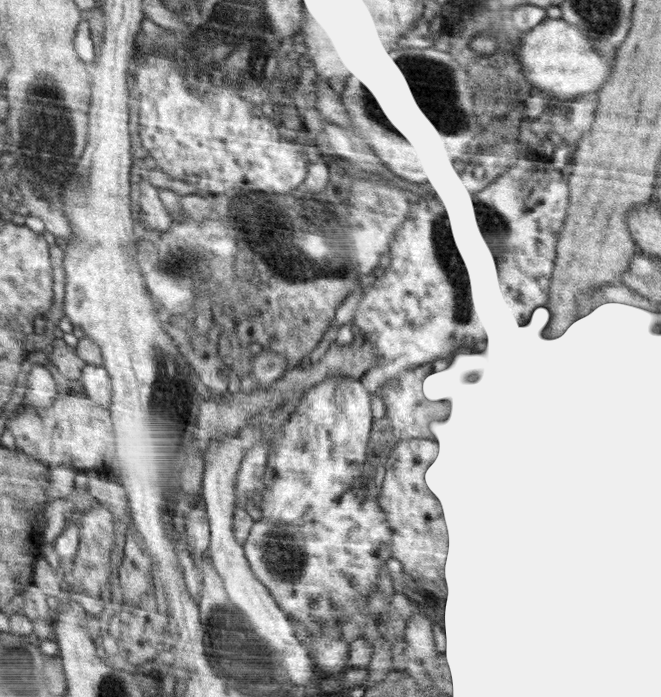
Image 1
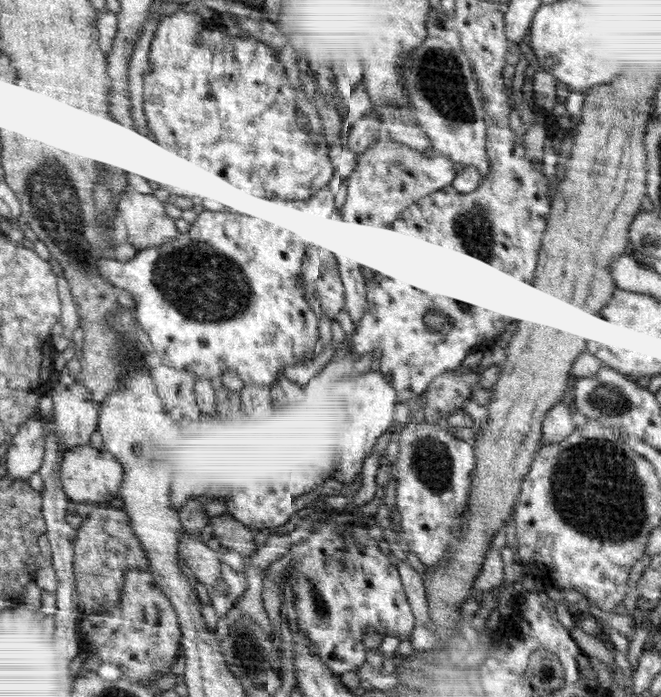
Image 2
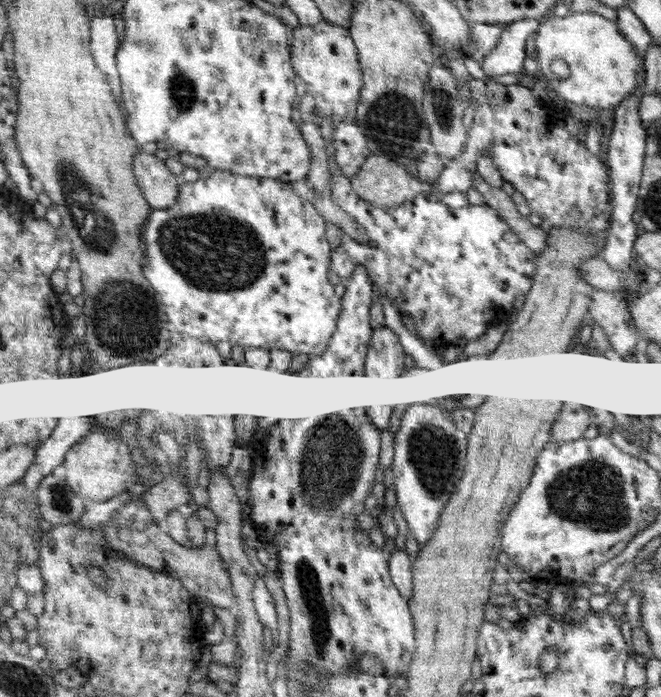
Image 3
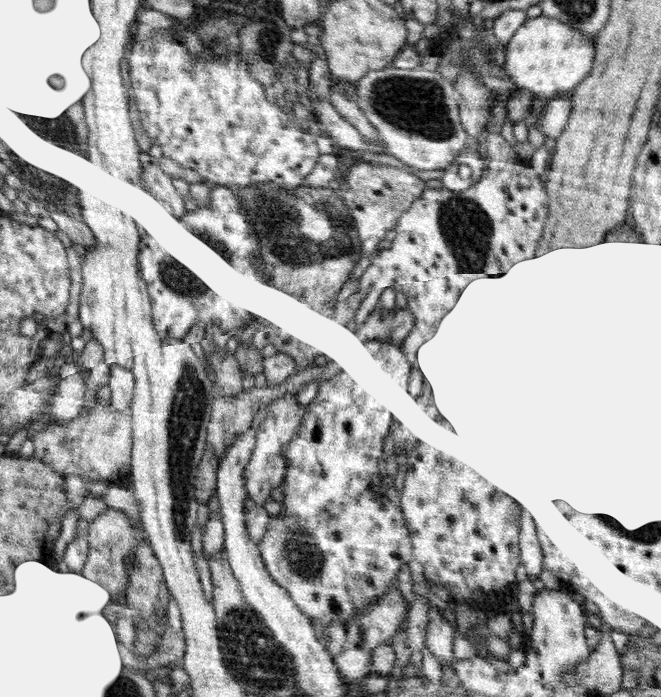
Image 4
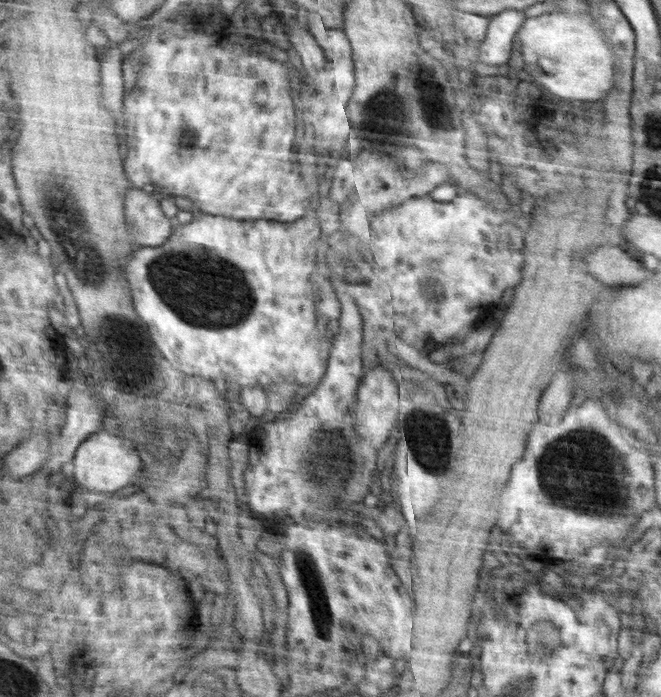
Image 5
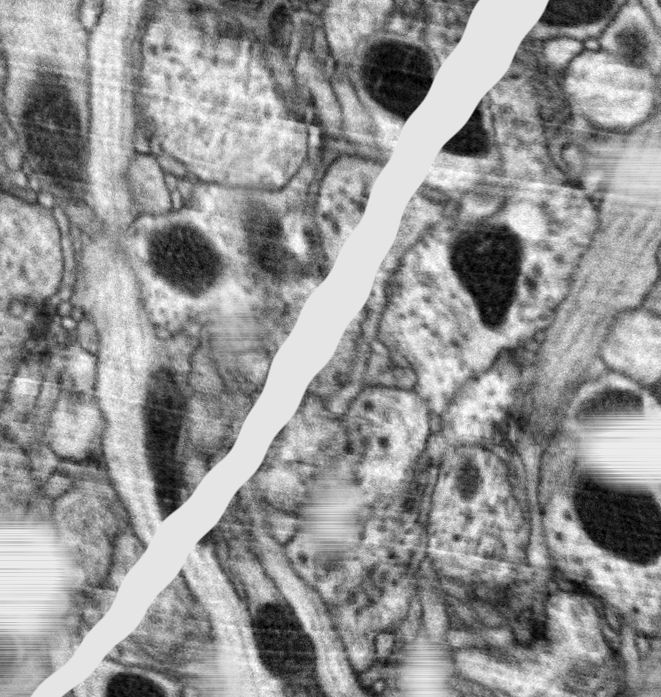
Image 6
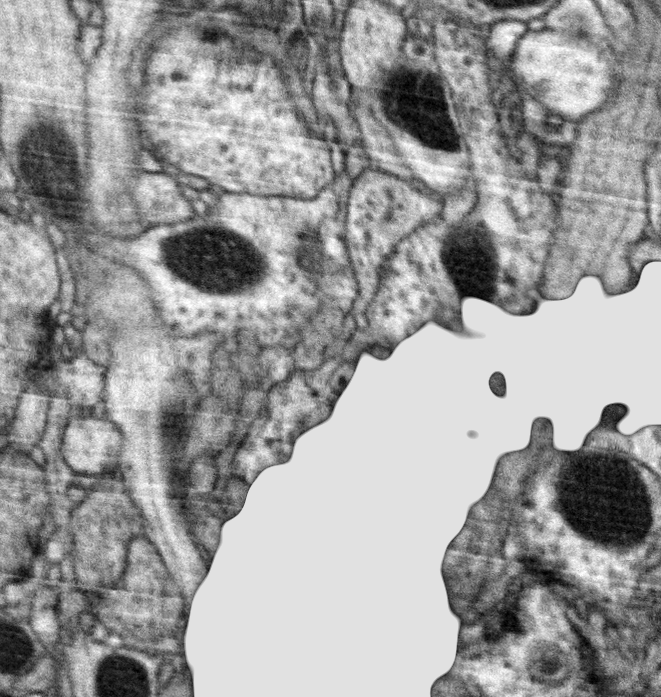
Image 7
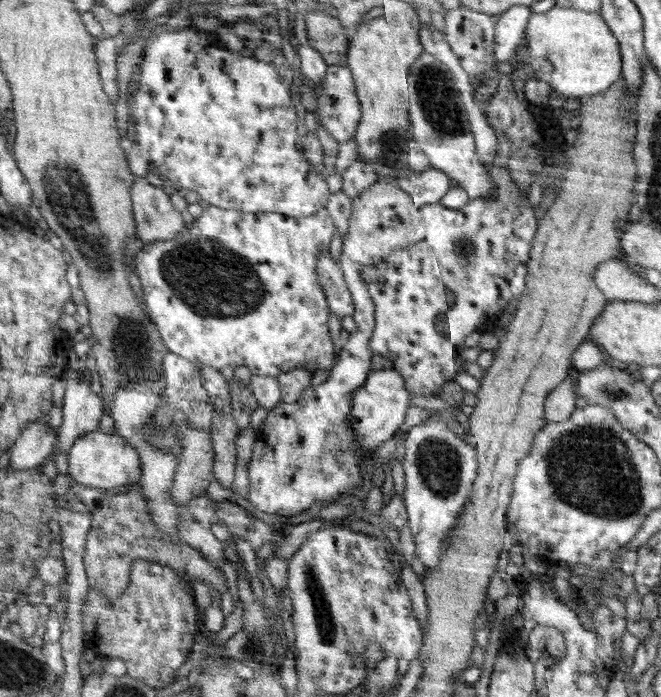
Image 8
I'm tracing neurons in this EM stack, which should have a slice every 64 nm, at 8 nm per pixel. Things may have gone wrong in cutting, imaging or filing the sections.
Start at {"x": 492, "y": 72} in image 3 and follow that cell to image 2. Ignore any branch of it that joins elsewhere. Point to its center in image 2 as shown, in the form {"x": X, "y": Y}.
{"x": 519, "y": 12}

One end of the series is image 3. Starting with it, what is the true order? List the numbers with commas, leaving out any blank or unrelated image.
3, 5, 8, 2, 7, 6, 4, 1

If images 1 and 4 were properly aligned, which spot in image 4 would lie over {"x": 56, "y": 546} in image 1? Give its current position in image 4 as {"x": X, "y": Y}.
{"x": 67, "y": 553}

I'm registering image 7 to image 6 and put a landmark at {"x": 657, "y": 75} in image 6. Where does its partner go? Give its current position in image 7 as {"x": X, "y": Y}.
{"x": 605, "y": 58}

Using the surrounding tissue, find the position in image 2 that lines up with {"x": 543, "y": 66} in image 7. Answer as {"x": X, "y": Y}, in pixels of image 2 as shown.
{"x": 553, "y": 39}

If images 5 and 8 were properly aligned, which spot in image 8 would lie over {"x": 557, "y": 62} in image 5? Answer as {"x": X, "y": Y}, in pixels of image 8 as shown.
{"x": 566, "y": 55}

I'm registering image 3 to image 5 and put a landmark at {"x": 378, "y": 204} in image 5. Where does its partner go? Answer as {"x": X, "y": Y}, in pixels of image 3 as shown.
{"x": 392, "y": 203}

